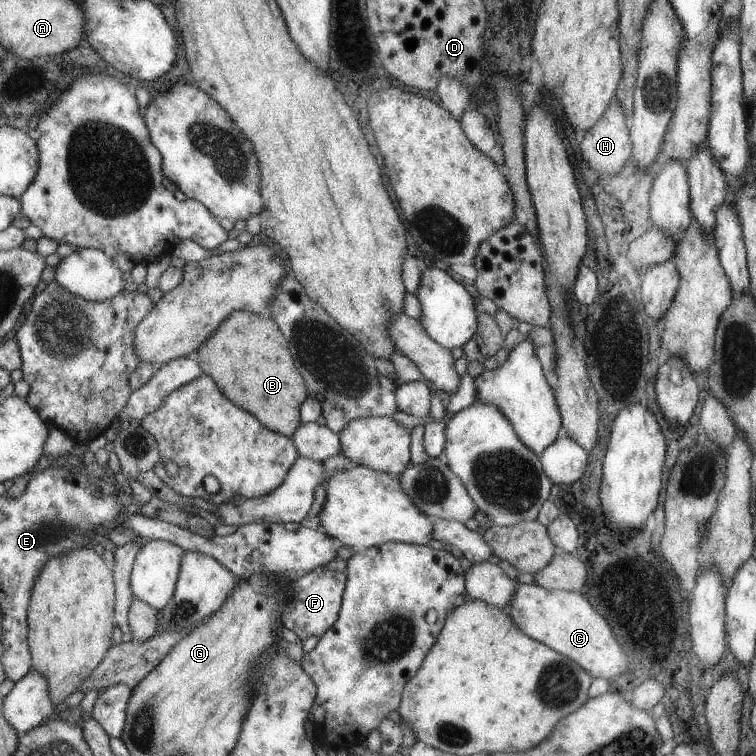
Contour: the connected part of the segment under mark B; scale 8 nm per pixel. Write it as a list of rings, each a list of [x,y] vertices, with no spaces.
[[[231,312],[196,348],[193,356],[201,366],[202,374],[214,380],[223,396],[258,417],[265,428],[290,437],[302,424],[299,410],[308,394],[303,378],[293,366],[287,342],[270,316],[261,318],[250,312]]]

